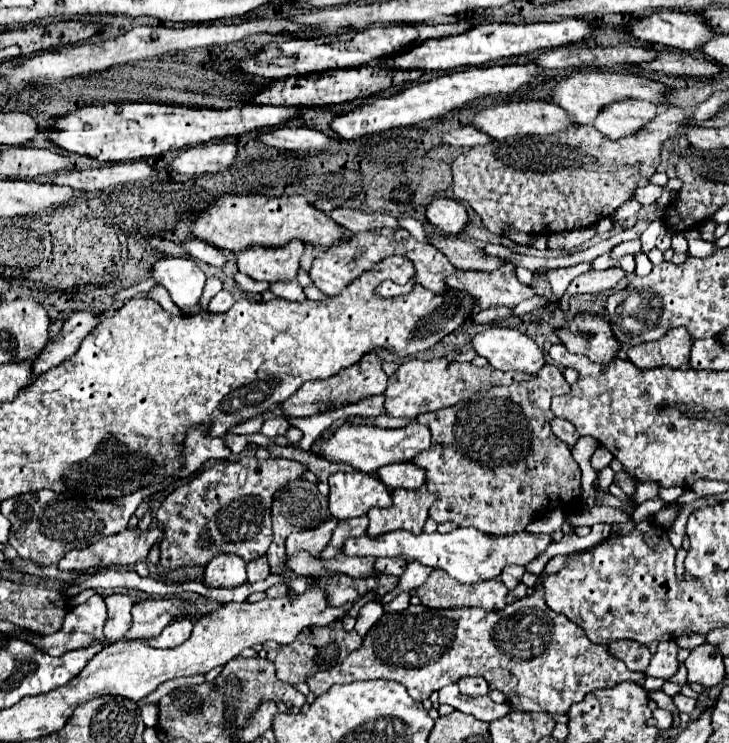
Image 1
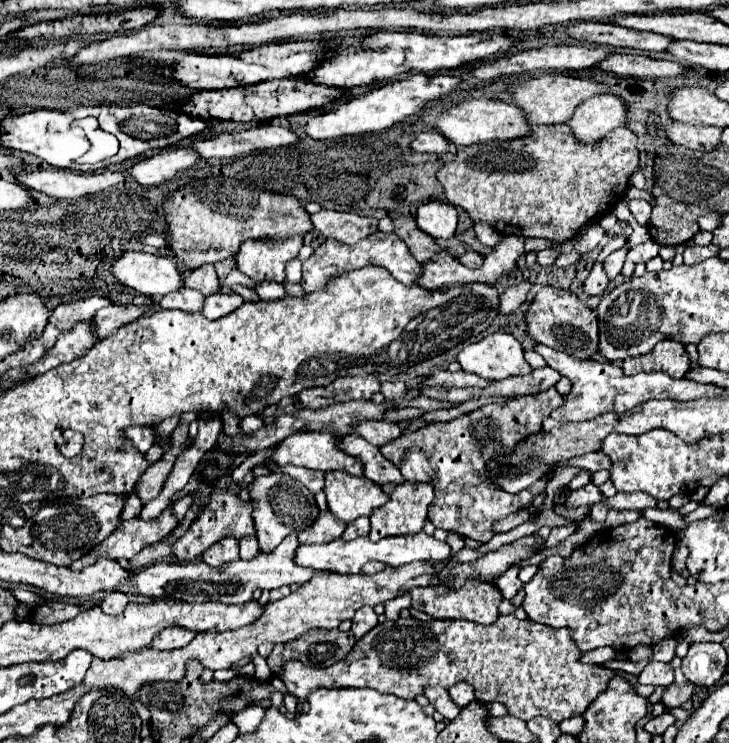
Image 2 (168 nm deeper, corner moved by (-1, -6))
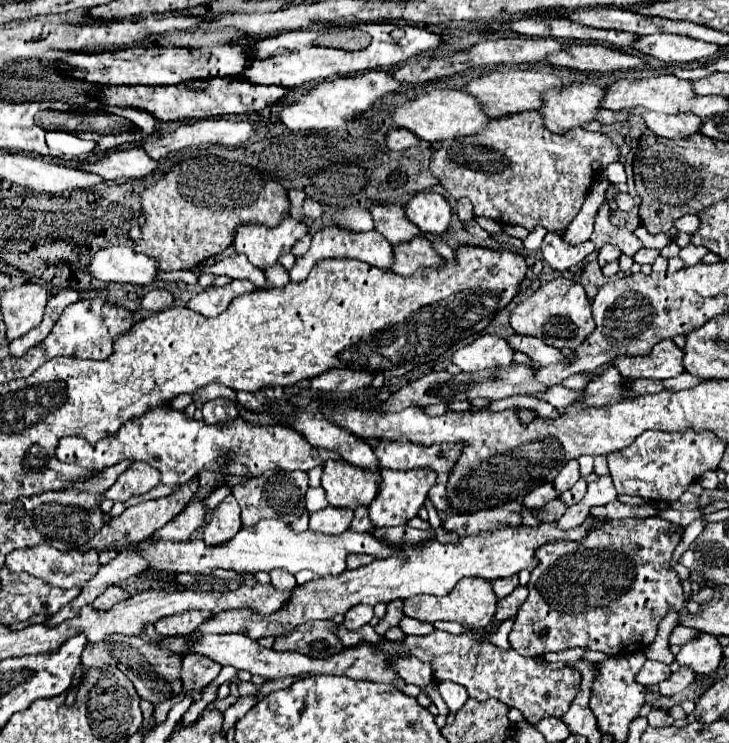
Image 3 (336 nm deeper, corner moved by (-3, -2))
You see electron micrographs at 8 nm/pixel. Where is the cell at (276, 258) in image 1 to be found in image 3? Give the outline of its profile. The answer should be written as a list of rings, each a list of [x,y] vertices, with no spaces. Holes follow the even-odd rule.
[[[285,216],[277,226],[269,228],[265,224],[245,224],[237,228],[235,250],[245,254],[249,262],[261,270],[277,264],[281,254],[287,254],[291,246],[307,234],[305,222]]]

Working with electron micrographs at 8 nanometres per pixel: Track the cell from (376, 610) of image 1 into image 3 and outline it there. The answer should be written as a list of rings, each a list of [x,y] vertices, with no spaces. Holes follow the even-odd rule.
[[[357,604],[357,606],[353,606],[353,608],[345,614],[343,624],[345,624],[347,628],[359,628],[359,626],[369,624],[371,618],[373,618],[373,606]]]

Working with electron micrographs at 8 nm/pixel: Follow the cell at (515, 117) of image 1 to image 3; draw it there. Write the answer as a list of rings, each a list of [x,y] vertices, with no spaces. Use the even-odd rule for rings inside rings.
[[[431,90],[431,92],[419,94],[415,100],[409,100],[399,108],[391,110],[391,120],[397,128],[405,128],[425,142],[441,142],[447,138],[477,134],[489,122],[489,118],[481,110],[481,104],[477,104],[473,96],[461,90]]]

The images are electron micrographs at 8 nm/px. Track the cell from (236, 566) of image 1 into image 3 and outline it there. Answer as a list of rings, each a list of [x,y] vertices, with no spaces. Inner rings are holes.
[[[229,494],[207,518],[203,528],[203,540],[211,546],[223,544],[231,540],[241,528],[239,520],[239,504],[233,494]]]

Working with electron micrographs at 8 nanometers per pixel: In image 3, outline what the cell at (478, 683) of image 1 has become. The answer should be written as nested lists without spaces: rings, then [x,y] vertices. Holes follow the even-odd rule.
[[[439,682],[439,694],[445,700],[445,704],[449,706],[449,714],[447,717],[447,724],[451,724],[454,720],[455,714],[465,702],[467,702],[467,692],[463,686],[453,684],[453,682]]]

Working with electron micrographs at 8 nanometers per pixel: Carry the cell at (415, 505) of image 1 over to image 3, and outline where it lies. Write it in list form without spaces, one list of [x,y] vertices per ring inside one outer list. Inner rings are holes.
[[[413,468],[409,472],[393,472],[393,470],[379,470],[379,494],[375,496],[373,504],[369,504],[369,516],[377,528],[383,526],[403,526],[411,520],[419,508],[423,506],[429,488],[435,482],[435,472],[429,468]]]

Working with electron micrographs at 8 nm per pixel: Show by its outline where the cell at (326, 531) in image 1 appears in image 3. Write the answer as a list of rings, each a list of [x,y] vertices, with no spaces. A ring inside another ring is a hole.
[[[327,506],[309,516],[309,530],[325,534],[341,534],[349,528],[351,520],[353,520],[353,510]]]

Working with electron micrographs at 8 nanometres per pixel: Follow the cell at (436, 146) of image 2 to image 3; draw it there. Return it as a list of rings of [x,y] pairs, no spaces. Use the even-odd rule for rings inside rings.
[[[393,128],[387,132],[387,140],[385,140],[389,150],[405,150],[411,146],[417,146],[417,138],[413,134],[409,134],[407,130],[401,128]]]

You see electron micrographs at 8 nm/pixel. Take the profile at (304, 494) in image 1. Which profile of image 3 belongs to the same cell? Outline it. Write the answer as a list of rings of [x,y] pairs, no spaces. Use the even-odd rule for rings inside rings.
[[[293,470],[293,472],[265,472],[259,478],[249,478],[243,484],[233,488],[233,496],[241,506],[241,524],[253,526],[261,518],[279,518],[287,524],[297,520],[297,512],[305,512],[305,492],[307,492],[307,472]]]

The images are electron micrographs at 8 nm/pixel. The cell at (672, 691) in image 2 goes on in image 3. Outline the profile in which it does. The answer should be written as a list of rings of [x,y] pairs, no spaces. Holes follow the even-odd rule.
[[[679,668],[675,674],[671,674],[665,682],[659,684],[659,692],[663,696],[673,696],[673,694],[685,690],[693,682],[693,678],[695,678],[695,672],[691,668]]]

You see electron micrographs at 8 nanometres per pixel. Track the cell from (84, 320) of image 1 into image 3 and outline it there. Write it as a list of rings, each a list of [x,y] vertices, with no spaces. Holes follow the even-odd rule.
[[[155,288],[155,290],[151,290],[149,294],[145,294],[145,298],[141,300],[141,306],[143,306],[145,310],[159,312],[159,310],[165,310],[165,308],[169,308],[173,302],[175,302],[175,296],[173,296],[171,292]]]

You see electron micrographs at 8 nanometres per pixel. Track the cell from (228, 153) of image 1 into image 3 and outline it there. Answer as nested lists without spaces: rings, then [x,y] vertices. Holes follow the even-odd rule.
[[[117,148],[107,152],[99,160],[83,162],[79,168],[85,172],[93,172],[105,180],[117,178],[143,178],[155,170],[157,162],[145,154],[141,148]]]

